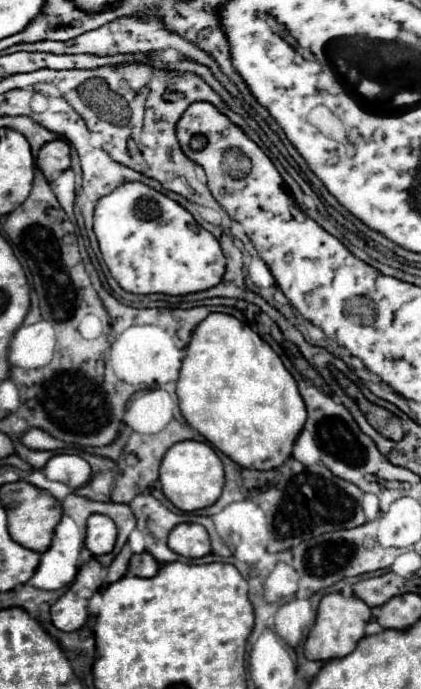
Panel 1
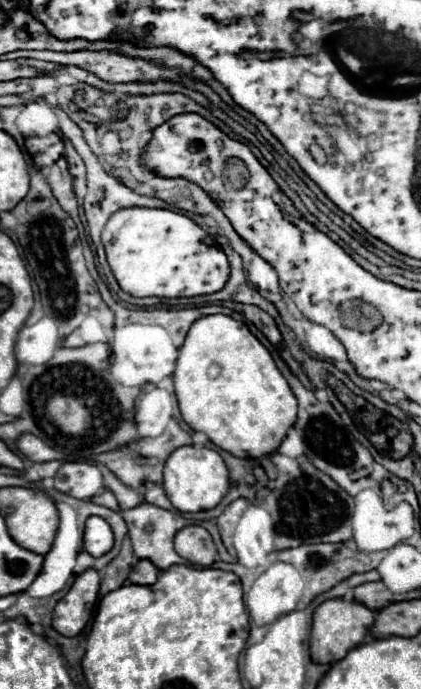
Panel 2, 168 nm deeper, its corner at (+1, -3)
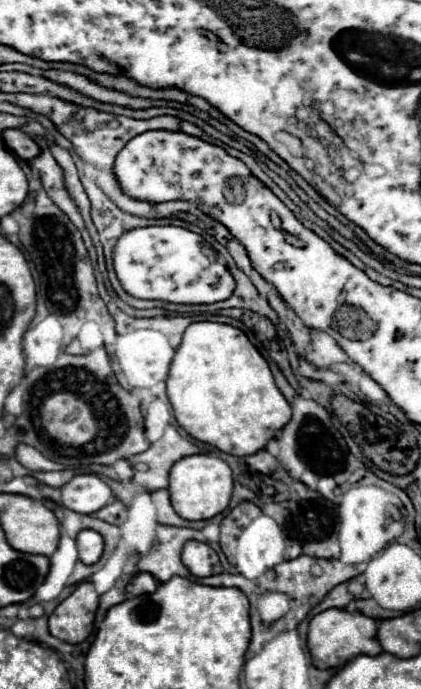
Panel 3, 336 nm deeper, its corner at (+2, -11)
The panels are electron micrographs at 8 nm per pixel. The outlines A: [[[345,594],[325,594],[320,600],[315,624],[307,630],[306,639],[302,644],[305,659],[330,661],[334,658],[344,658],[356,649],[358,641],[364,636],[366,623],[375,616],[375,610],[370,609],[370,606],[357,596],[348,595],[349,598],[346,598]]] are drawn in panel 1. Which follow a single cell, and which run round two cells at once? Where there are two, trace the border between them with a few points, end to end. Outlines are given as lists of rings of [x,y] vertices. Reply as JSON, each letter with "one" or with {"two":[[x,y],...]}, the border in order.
{"A":"one"}

